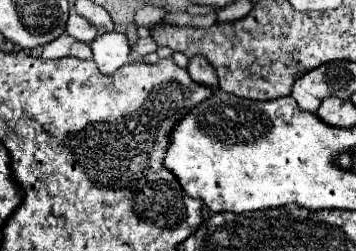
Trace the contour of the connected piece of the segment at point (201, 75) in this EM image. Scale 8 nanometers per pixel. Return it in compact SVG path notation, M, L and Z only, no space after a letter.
M194 56L188 62L188 72L190 72L192 80L196 80L198 84L206 84L210 88L218 88L216 70L212 68L212 64L204 56Z

